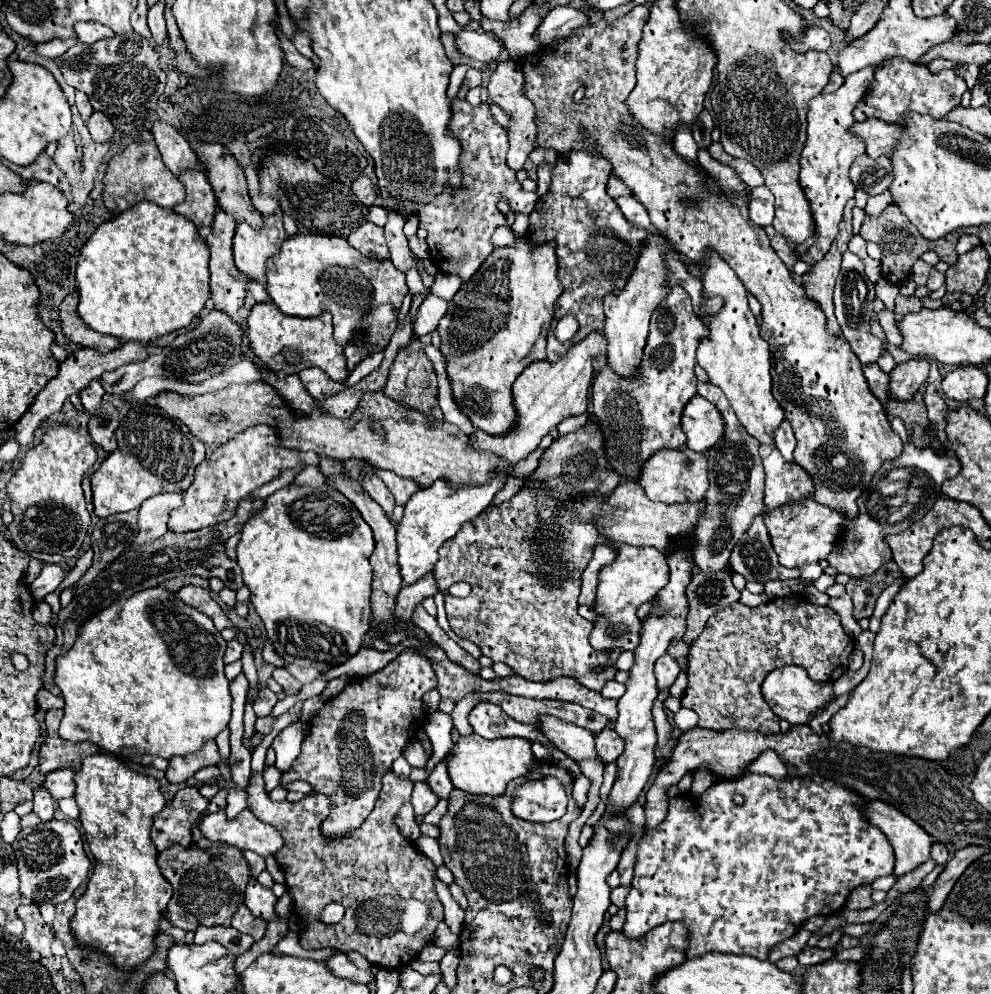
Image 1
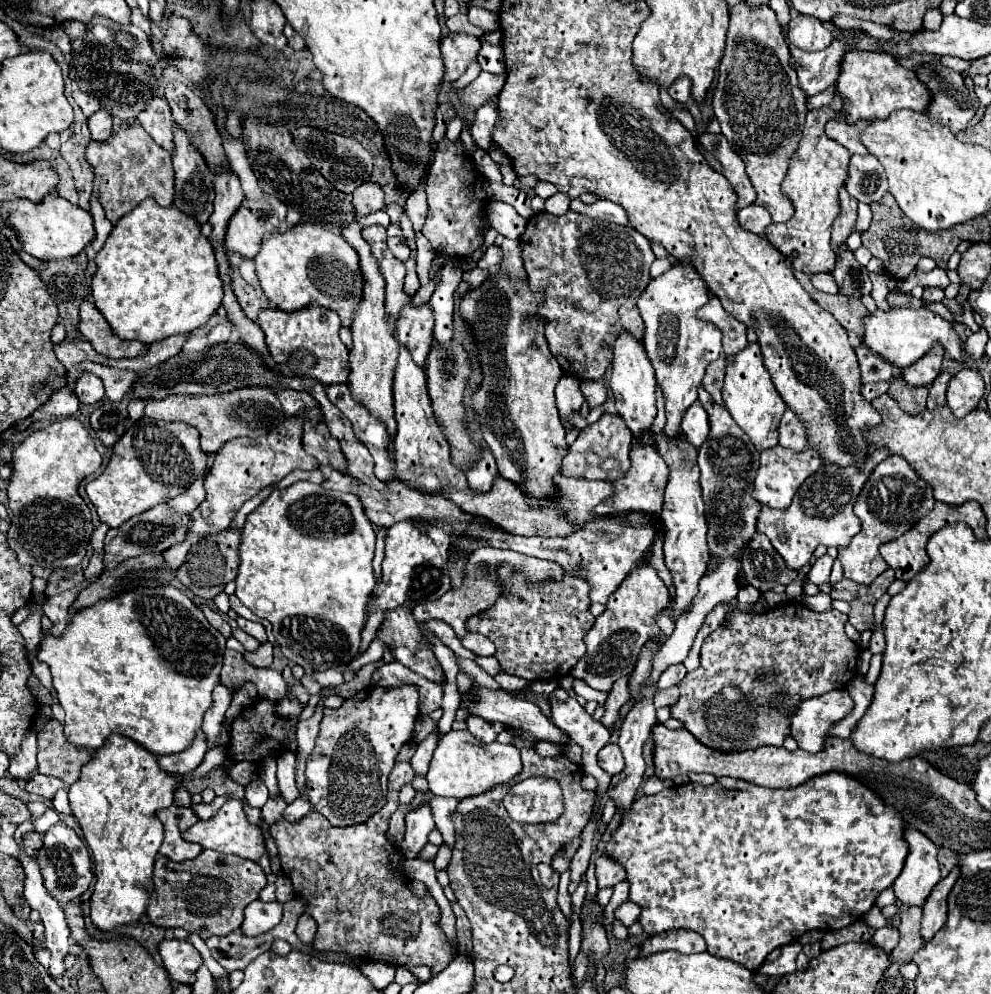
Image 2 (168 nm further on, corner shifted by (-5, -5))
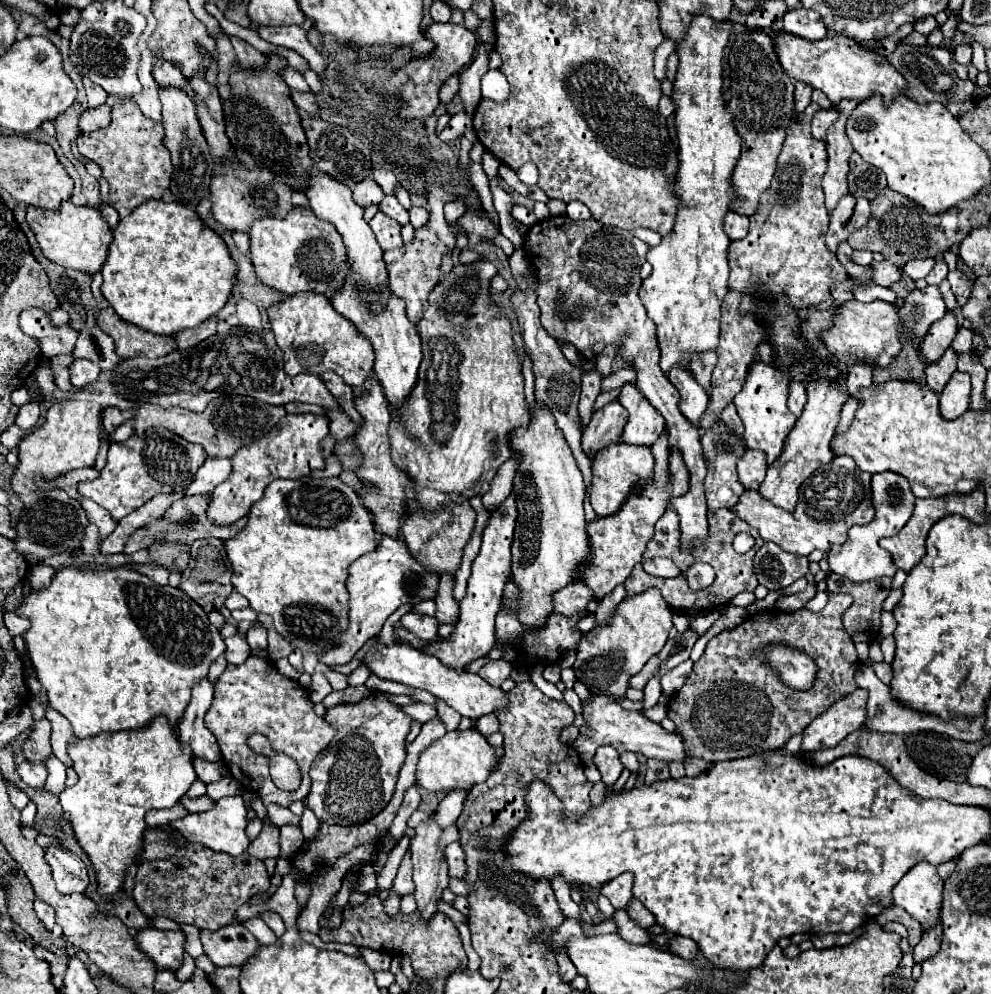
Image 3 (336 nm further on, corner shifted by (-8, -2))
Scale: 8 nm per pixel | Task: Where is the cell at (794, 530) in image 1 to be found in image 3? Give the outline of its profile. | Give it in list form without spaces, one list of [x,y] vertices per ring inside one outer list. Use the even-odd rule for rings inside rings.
[[[838,456],[826,466],[820,466],[820,470],[816,470],[816,474],[800,486],[794,512],[786,512],[772,502],[766,502],[754,490],[744,490],[736,506],[732,506],[732,512],[736,512],[750,526],[758,528],[766,542],[774,542],[790,554],[808,556],[814,550],[828,552],[832,544],[842,544],[848,538],[848,530],[852,526],[864,526],[874,518],[870,478],[872,474],[862,472],[850,456]]]

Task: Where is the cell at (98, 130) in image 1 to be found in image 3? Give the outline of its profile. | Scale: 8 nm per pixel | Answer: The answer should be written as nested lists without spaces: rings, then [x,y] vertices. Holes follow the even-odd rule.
[[[102,104],[98,108],[84,110],[78,126],[82,132],[92,132],[92,130],[100,130],[100,128],[108,126],[108,122],[110,122],[110,106]]]

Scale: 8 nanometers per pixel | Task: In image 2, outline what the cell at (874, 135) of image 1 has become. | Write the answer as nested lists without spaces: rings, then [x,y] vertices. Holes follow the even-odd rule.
[[[829,121],[825,127],[825,133],[827,133],[827,137],[831,137],[837,143],[841,143],[843,147],[847,147],[851,153],[869,155],[869,151],[861,145],[861,133],[863,133],[865,125],[869,125],[869,123],[859,121],[857,125],[849,125],[843,121]]]

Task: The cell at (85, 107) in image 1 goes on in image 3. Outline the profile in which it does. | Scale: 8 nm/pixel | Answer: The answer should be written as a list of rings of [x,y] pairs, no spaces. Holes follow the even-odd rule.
[[[84,78],[84,90],[86,90],[86,96],[88,96],[88,108],[100,106],[108,98],[108,94],[104,90],[100,90],[100,86],[96,86],[94,82],[88,82],[88,78]]]

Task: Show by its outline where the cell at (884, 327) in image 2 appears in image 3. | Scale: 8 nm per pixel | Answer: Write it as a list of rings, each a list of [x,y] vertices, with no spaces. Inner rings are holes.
[[[850,300],[844,302],[842,306],[834,308],[832,316],[832,326],[822,332],[822,342],[826,344],[828,352],[842,364],[854,362],[866,362],[866,364],[880,364],[888,366],[888,362],[902,350],[898,330],[904,330],[910,340],[914,340],[914,334],[910,334],[900,318],[898,318],[898,308],[894,304],[888,304],[884,300],[874,300],[874,302],[858,302]]]

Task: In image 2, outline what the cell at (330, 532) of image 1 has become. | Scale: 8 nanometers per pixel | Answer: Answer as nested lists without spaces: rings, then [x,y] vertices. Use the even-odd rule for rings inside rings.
[[[297,481],[289,485],[287,489],[275,489],[255,511],[247,515],[247,523],[241,533],[241,545],[239,545],[239,573],[237,573],[237,591],[235,595],[241,599],[245,607],[249,607],[255,615],[261,619],[267,619],[273,625],[273,637],[277,639],[277,645],[281,653],[289,659],[289,663],[303,667],[305,671],[325,671],[325,669],[337,669],[343,671],[349,661],[353,661],[361,647],[361,631],[367,623],[367,601],[371,597],[371,591],[375,587],[375,575],[373,575],[373,551],[375,551],[375,531],[371,521],[365,517],[361,501],[353,493],[341,493],[341,491],[327,491],[321,485],[315,485],[311,481]]]

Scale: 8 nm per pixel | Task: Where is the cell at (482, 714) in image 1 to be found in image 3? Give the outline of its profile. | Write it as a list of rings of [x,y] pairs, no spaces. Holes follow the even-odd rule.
[[[486,714],[478,720],[476,724],[476,730],[482,734],[482,736],[490,736],[494,732],[498,732],[498,718],[494,714]]]

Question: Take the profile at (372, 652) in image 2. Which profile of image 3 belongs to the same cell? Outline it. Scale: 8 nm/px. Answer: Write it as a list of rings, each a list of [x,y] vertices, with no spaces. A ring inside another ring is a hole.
[[[512,490],[510,496],[500,504],[498,512],[490,516],[484,528],[482,548],[476,560],[472,562],[472,576],[468,578],[468,590],[466,590],[466,596],[460,600],[460,620],[450,640],[446,644],[432,640],[430,646],[426,648],[426,654],[436,656],[448,668],[464,672],[472,660],[486,656],[496,644],[494,618],[500,610],[500,598],[510,578],[510,544],[512,544],[512,534],[514,534],[514,524],[516,524],[516,500],[514,498],[516,496]]]

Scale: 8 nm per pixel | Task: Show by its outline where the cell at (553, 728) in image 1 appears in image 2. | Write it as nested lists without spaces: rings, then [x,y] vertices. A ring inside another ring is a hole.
[[[479,689],[477,691],[477,701],[469,705],[469,711],[471,715],[479,715],[487,721],[497,721],[497,723],[503,723],[505,727],[513,727],[513,729],[523,729],[525,733],[531,733],[535,739],[539,741],[549,741],[549,743],[555,743],[555,745],[571,745],[571,737],[559,729],[555,723],[551,723],[549,717],[545,717],[541,713],[541,709],[537,709],[537,705],[533,705],[531,701],[521,701],[513,695],[509,695],[507,691],[489,691],[489,689]]]

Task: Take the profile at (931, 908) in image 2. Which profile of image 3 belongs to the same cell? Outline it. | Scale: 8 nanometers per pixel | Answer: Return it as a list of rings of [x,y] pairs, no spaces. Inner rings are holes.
[[[942,924],[926,930],[922,940],[914,948],[914,962],[922,964],[926,958],[932,958],[940,950],[940,938],[942,938]]]

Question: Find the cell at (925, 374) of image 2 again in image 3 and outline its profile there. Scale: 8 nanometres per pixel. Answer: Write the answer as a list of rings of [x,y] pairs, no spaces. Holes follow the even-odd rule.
[[[948,310],[942,320],[934,322],[930,326],[930,330],[928,330],[928,334],[926,334],[924,342],[922,342],[922,348],[920,348],[922,360],[926,364],[936,362],[944,354],[944,350],[950,346],[950,342],[952,342],[952,338],[954,338],[956,332],[958,332],[956,316]]]

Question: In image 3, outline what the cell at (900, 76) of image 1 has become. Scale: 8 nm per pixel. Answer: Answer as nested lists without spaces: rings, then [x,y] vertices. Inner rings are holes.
[[[778,30],[772,34],[772,38],[776,56],[780,58],[780,66],[784,66],[784,72],[814,90],[822,90],[832,104],[838,104],[844,98],[866,100],[872,94],[882,94],[884,100],[890,102],[894,96],[906,90],[902,74],[896,72],[884,56],[872,50],[864,50],[848,36],[832,34],[828,38],[822,38],[820,42],[808,42],[804,38],[796,38],[792,34],[784,34],[784,30]]]

